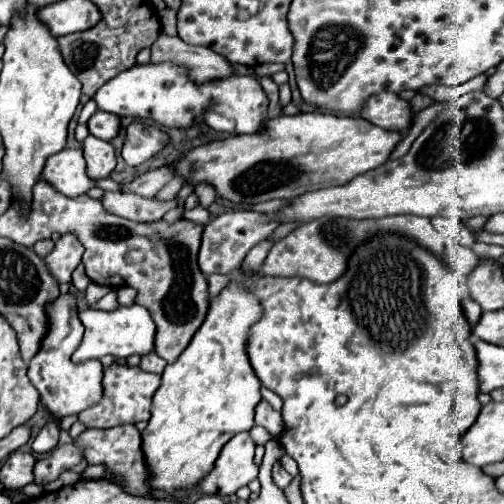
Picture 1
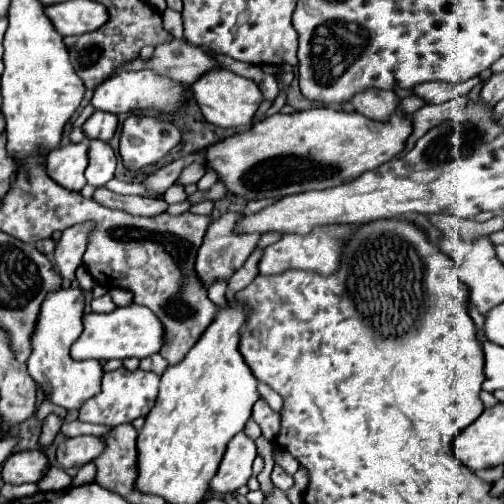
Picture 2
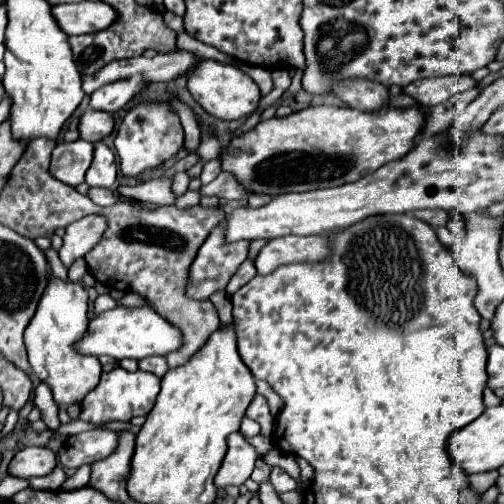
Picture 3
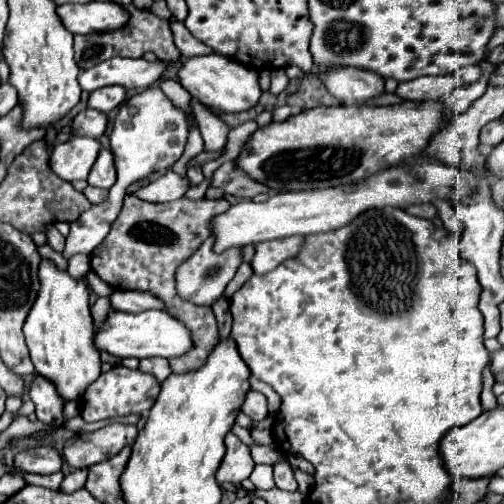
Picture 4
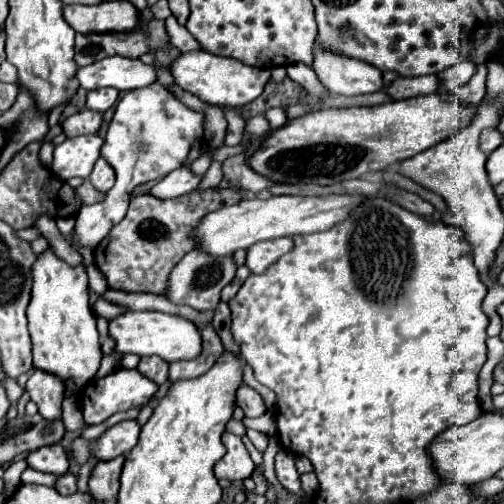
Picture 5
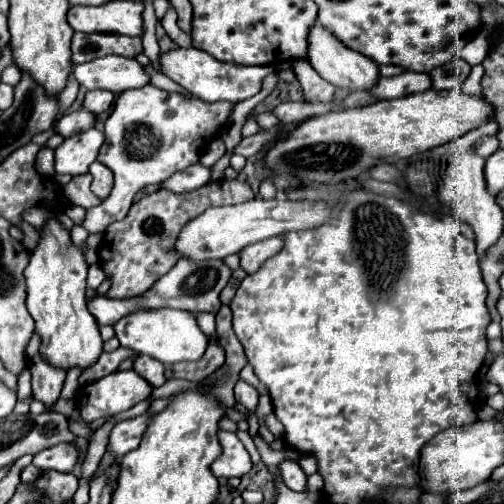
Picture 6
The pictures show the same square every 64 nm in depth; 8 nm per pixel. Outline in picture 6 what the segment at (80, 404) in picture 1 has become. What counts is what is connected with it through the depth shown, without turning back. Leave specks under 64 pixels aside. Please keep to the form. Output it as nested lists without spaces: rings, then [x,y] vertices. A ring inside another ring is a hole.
[[[50,220],[24,270],[28,286],[28,312],[34,318],[34,332],[40,336],[38,356],[54,368],[86,370],[98,362],[102,354],[102,338],[98,322],[88,310],[86,298],[86,270],[82,250],[70,242],[70,232],[58,222]]]

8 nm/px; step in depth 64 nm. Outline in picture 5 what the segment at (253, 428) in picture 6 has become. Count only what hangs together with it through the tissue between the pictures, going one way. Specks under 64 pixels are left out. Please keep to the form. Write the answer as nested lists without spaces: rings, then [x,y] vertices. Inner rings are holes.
[[[240,386],[236,392],[236,400],[238,400],[238,406],[244,410],[246,418],[258,418],[266,412],[262,396],[250,386]]]

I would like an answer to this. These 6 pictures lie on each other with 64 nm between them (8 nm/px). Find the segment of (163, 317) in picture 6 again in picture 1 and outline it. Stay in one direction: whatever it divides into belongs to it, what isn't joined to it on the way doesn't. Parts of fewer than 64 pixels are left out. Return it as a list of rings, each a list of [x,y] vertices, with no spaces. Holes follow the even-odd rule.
[[[138,304],[118,306],[116,310],[110,310],[110,312],[86,308],[78,314],[78,318],[84,324],[84,340],[76,350],[76,358],[72,358],[76,364],[82,364],[90,358],[102,358],[106,354],[114,358],[128,358],[132,354],[144,356],[154,348],[156,326],[150,318],[150,312],[144,306],[138,306]]]

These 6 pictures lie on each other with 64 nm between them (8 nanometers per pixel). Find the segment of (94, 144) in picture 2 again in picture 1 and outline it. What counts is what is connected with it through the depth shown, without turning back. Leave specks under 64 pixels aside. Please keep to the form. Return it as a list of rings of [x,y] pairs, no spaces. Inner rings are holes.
[[[92,134],[84,140],[84,160],[88,164],[90,178],[106,178],[116,166],[114,146]]]

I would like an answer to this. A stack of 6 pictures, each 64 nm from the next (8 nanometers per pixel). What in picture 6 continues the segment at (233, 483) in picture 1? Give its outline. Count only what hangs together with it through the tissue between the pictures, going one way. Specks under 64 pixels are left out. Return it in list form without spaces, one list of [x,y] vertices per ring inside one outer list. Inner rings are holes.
[[[218,432],[222,454],[214,460],[212,472],[216,478],[242,478],[252,470],[252,460],[234,432]]]

